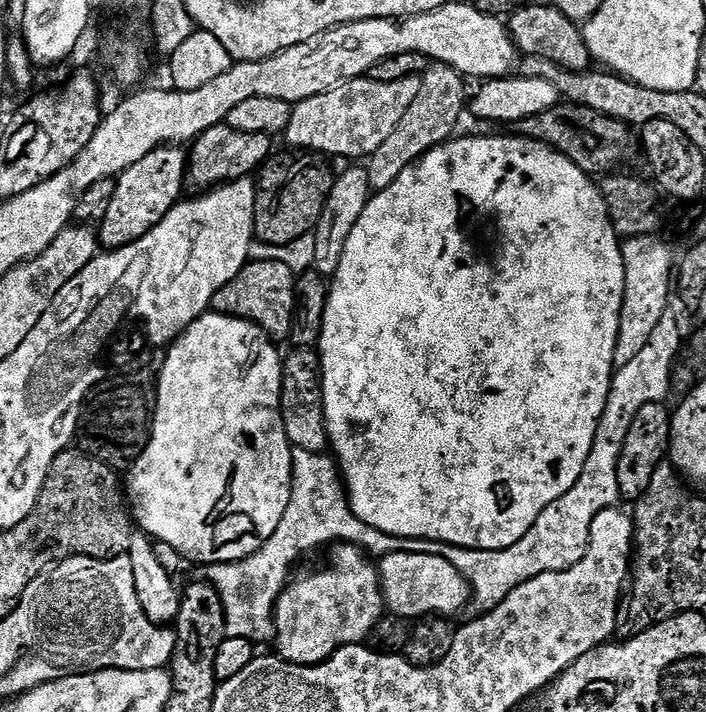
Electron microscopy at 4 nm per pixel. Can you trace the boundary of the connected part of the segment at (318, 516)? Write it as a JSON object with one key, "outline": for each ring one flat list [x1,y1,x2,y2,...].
{"outline":[[314,452,310,458,293,459,290,506,286,506,278,530,274,530,267,542,246,559,229,564,209,564,203,569,203,579,212,584,222,598,225,633,248,639,255,646,271,645,276,639,276,603,293,579,292,567,307,552,337,542,355,544,376,558,383,557,386,552,384,533,366,526,366,522,354,514,335,459,328,452]]}

